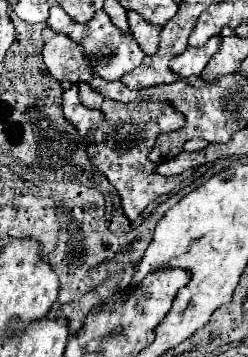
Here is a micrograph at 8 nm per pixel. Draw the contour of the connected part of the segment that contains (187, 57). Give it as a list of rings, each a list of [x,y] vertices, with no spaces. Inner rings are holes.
[[[188,46],[180,56],[174,56],[170,60],[170,68],[182,78],[186,78],[186,76],[200,76],[210,58],[212,58],[212,54],[208,52],[206,46],[202,46],[202,48]]]

